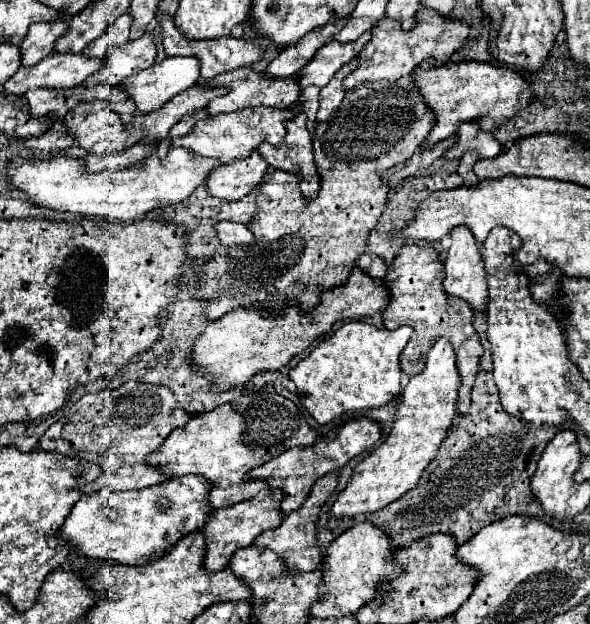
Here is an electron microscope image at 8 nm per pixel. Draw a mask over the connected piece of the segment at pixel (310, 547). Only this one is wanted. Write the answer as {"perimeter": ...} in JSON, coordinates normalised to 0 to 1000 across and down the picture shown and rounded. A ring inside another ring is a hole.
{"perimeter":[[[559,758],[559,761],[549,761],[542,764],[529,787],[522,790],[515,809],[502,819],[495,819],[492,825],[481,829],[481,835],[468,845],[468,848],[458,848],[451,854],[441,854],[434,864],[431,864],[431,877],[447,877],[447,880],[458,880],[464,883],[471,893],[481,896],[485,909],[498,918],[525,918],[525,915],[536,915],[542,909],[542,899],[546,899],[546,880],[536,877],[536,835],[539,835],[539,819],[542,813],[556,803],[559,790],[566,787],[569,780],[569,758]]]}

